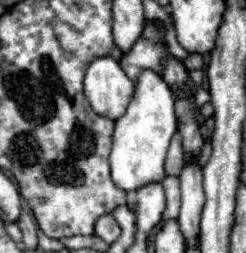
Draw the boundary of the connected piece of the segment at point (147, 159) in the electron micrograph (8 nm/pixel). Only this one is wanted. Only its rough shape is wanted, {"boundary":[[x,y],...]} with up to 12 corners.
{"boundary":[[144,69],[116,119],[110,171],[124,191],[162,181],[172,91]]}

